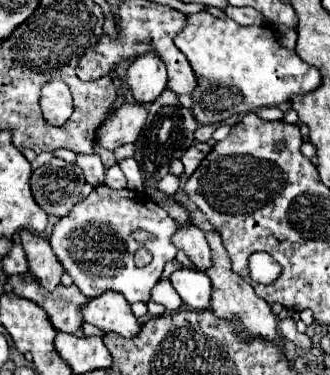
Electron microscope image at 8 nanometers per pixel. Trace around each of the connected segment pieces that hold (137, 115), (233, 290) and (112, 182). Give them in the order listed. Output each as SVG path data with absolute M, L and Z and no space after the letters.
M123 104L115 110L111 118L107 118L97 128L95 144L105 150L115 150L123 144L133 144L139 138L139 132L145 124L147 110L137 104Z
M207 232L207 242L209 242L209 248L211 248L211 256L213 256L213 268L209 268L205 274L211 278L211 304L209 304L209 310L221 318L221 320L227 320L227 322L237 322L239 324L239 338L241 340L253 340L257 336L269 340L271 344L275 344L279 348L279 352L285 356L287 350L283 346L283 338L281 334L277 332L277 316L271 312L269 304L259 298L253 288L241 280L241 276L235 276L235 272L231 270L231 260L227 256L227 250L223 248L221 244L221 236L219 232Z
M115 164L115 166L111 166L109 170L107 170L107 176L105 176L105 182L103 182L105 186L109 186L109 188L115 188L115 190L119 190L119 188L127 188L127 180L125 180L125 174L121 172L121 168Z

